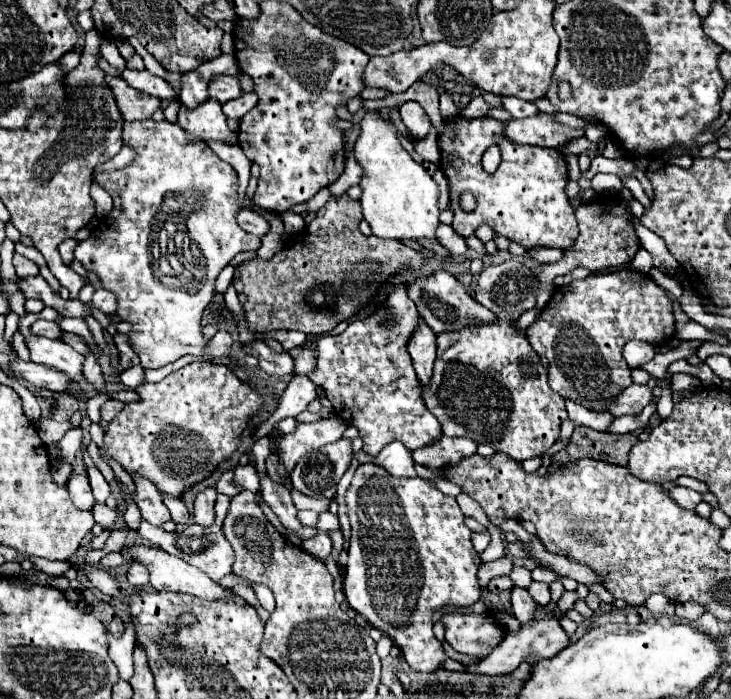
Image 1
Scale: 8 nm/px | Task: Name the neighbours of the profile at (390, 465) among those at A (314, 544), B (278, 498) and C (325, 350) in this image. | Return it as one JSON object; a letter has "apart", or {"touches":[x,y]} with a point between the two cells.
{"A":"apart","B":"apart","C":{"touches":[391,442]}}

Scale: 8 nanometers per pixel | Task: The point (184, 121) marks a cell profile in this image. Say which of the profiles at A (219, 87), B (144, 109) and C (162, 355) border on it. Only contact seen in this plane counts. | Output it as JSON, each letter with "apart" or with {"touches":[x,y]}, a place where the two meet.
{"A":{"touches":[216,100]},"B":"apart","C":{"touches":[188,134]}}

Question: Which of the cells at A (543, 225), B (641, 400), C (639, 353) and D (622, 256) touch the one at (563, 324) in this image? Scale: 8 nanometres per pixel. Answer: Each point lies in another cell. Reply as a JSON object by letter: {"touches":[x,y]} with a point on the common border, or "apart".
{"A":"apart","B":{"touches":[616,396]},"C":{"touches":[632,340]},"D":{"touches":[549,299]}}

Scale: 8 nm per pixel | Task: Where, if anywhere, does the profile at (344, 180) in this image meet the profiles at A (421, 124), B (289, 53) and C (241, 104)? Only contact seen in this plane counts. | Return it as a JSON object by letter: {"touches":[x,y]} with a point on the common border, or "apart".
{"A":"apart","B":{"touches":[341,173]},"C":"apart"}

